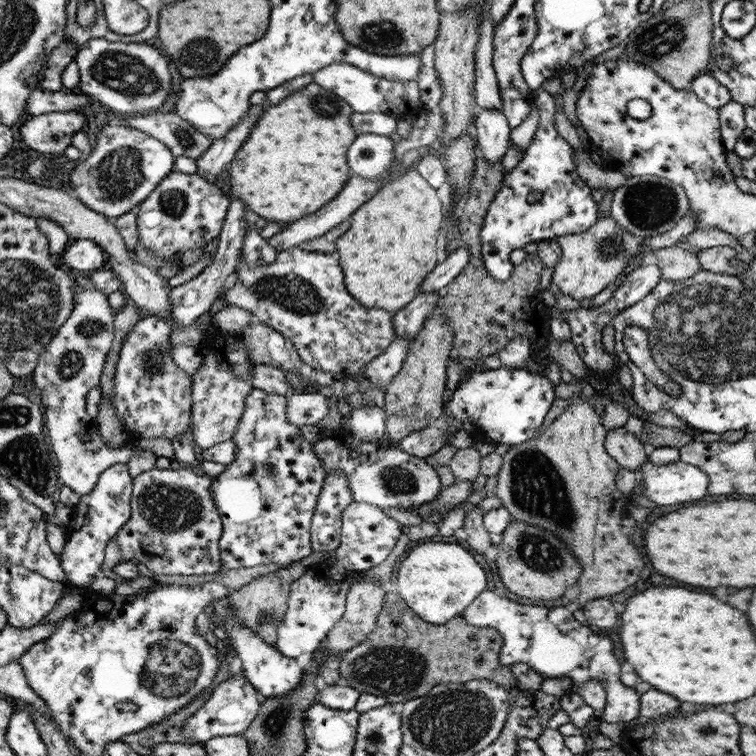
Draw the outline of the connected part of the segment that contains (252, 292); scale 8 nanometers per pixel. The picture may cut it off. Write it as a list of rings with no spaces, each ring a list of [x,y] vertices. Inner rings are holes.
[[[299,246],[288,248],[286,250],[280,250],[276,254],[276,260],[272,264],[264,264],[264,266],[250,266],[244,262],[244,254],[238,256],[238,266],[236,271],[233,273],[229,283],[226,286],[227,292],[223,295],[227,301],[227,305],[236,305],[254,315],[254,317],[268,326],[276,329],[280,334],[284,335],[288,340],[292,341],[295,346],[298,356],[300,356],[302,362],[311,366],[313,370],[320,372],[334,374],[338,379],[344,379],[347,377],[360,376],[362,374],[362,368],[368,364],[373,358],[376,358],[379,354],[382,354],[388,345],[395,339],[394,334],[394,313],[384,311],[383,309],[370,309],[369,307],[362,306],[358,303],[348,292],[344,284],[344,274],[340,270],[340,264],[336,258],[332,258],[330,253],[318,253],[310,250],[302,250]]]

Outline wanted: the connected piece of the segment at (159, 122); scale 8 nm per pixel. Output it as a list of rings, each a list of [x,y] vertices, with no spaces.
[[[154,112],[119,122],[134,127],[164,143],[174,157],[186,156],[196,161],[212,146],[212,137],[198,132],[190,123],[172,112]]]

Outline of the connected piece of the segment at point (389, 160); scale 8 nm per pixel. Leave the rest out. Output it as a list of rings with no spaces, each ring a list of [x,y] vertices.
[[[362,133],[348,150],[348,166],[367,180],[386,179],[393,170],[395,142],[389,137]]]

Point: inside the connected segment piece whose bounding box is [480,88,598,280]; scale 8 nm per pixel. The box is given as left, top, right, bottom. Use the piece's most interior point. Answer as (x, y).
(542, 198)

